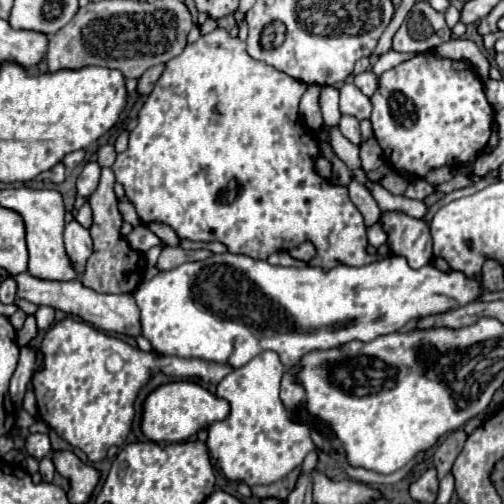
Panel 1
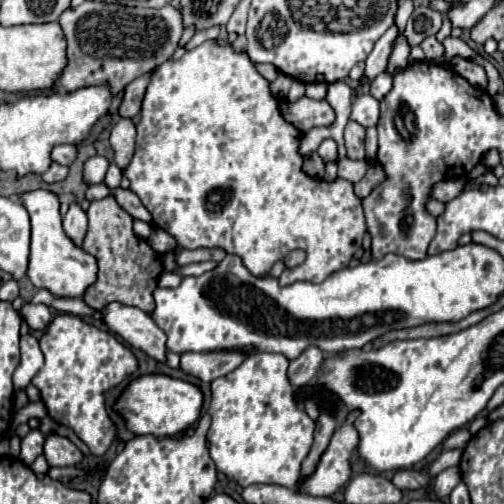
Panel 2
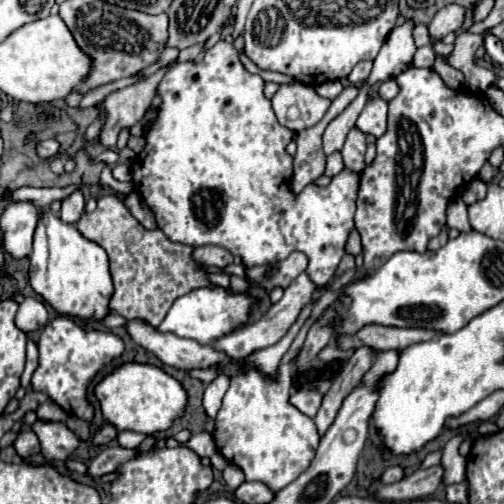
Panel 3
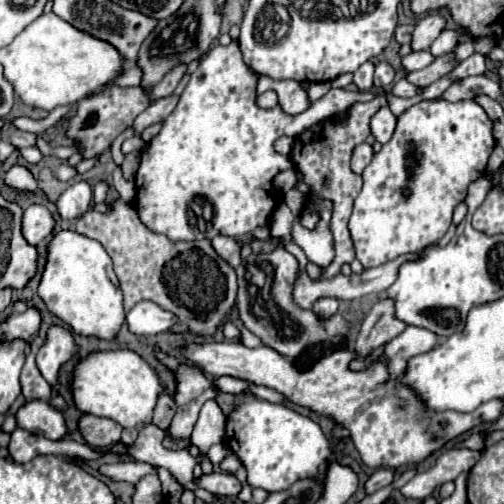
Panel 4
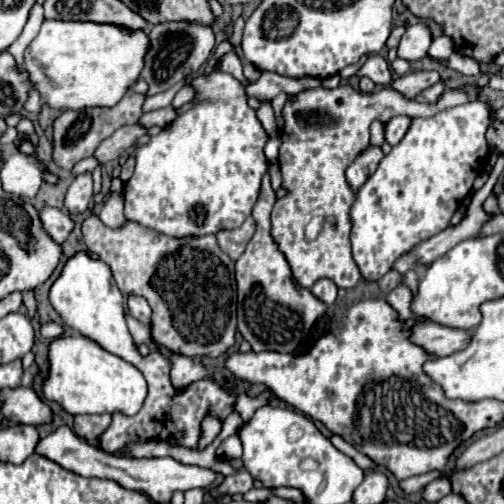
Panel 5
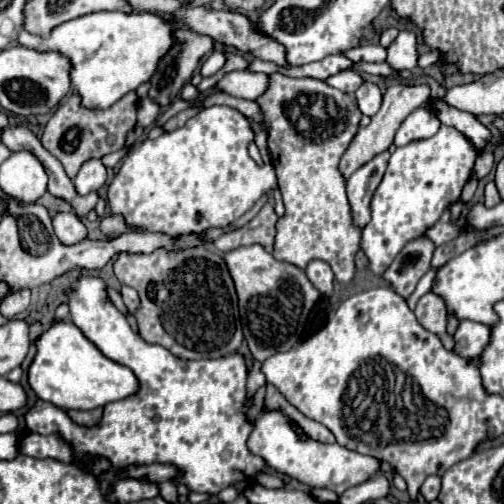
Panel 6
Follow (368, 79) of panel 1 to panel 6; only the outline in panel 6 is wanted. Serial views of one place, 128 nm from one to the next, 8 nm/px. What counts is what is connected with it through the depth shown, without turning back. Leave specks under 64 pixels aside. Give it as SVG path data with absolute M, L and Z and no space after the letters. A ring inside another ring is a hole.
M440 102L436 106L436 116L440 118L442 124L448 124L448 126L456 128L458 132L464 132L464 136L468 136L468 140L472 140L472 146L476 150L484 150L484 146L492 140L490 128L486 128L476 116L472 116L468 112L448 108L446 104Z

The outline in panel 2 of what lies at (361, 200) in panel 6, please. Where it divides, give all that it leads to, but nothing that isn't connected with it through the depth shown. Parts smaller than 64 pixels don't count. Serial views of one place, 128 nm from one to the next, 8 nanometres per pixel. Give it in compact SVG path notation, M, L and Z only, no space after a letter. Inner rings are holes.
M350 120L346 126L346 132L344 132L344 142L346 142L346 150L348 150L350 160L364 160L364 156L366 156L364 136L366 136L366 130L360 124Z

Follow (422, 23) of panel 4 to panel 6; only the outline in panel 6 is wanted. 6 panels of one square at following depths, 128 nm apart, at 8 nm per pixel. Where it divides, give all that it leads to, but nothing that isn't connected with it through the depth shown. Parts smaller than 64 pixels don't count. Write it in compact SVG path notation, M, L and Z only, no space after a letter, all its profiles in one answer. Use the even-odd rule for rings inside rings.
M400 32L396 36L396 40L390 44L388 48L388 56L386 56L386 64L396 70L396 72L404 72L416 66L418 60L418 52L416 52L416 34L414 32Z

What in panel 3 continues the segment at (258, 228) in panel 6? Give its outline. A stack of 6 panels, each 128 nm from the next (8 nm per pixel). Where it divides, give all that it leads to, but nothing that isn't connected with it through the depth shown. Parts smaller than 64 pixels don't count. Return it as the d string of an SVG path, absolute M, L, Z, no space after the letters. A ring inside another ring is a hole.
M208 244L208 246L198 246L198 248L194 248L194 260L198 260L198 262L202 262L202 264L206 264L206 266L210 266L210 268L226 268L228 264L232 264L232 260L234 260L234 256L226 250L226 248L220 248L220 246L212 246L212 244Z

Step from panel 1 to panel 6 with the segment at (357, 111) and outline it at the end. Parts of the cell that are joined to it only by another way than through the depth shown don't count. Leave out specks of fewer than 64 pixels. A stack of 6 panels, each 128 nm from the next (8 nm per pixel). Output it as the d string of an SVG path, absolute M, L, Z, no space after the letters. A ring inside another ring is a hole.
M416 108L398 128L394 144L404 146L412 140L426 140L428 136L434 136L440 130L440 120L432 114L428 114L422 108Z

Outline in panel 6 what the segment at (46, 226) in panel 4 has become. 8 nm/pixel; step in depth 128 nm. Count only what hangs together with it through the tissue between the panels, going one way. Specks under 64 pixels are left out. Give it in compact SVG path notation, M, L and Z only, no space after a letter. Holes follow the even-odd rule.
M56 214L52 218L52 224L54 224L54 232L58 236L58 240L62 244L78 244L82 242L86 236L88 236L88 230L86 226L82 224L82 220L76 216L76 214Z

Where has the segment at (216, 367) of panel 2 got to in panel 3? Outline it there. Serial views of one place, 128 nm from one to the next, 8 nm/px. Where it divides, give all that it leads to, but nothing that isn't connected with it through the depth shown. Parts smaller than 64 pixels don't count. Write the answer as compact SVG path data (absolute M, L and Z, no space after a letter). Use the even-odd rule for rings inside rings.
M302 272L298 278L294 278L294 282L284 290L284 296L274 302L268 312L256 322L256 324L250 324L250 326L244 326L240 328L240 332L230 332L228 336L222 336L220 340L216 340L216 346L218 350L226 352L230 358L236 358L236 360L242 360L246 358L248 354L252 354L254 350L260 350L260 348L266 348L266 346L272 346L276 342L282 340L282 336L290 330L290 326L294 324L294 320L300 316L300 312L314 302L314 292L318 290L318 284L312 284L312 280L308 280L308 274Z

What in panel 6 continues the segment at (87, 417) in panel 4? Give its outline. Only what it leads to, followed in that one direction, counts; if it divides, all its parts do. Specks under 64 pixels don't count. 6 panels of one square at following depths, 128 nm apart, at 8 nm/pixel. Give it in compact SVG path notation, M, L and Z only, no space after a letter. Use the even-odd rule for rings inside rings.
M94 408L94 410L70 410L68 416L76 422L76 424L84 424L84 426L94 426L100 416L102 416L102 408Z

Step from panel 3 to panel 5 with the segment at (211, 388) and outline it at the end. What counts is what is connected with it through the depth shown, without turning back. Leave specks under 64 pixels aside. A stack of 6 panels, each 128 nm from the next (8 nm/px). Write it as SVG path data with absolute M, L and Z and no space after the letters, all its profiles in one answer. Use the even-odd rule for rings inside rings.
M206 418L204 422L202 422L202 436L204 438L200 438L200 444L198 444L198 448L202 450L202 448L206 448L216 436L218 436L218 432L220 432L220 428L222 428L222 422L218 420L218 418Z

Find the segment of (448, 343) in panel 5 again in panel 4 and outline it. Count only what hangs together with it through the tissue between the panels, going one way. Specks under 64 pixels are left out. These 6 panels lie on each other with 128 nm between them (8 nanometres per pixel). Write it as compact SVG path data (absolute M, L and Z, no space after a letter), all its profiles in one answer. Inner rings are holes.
M408 326L400 336L396 336L396 340L390 340L384 350L384 356L390 360L390 376L400 376L404 372L404 364L408 364L412 356L420 356L420 352L430 352L436 342L438 336L434 332Z

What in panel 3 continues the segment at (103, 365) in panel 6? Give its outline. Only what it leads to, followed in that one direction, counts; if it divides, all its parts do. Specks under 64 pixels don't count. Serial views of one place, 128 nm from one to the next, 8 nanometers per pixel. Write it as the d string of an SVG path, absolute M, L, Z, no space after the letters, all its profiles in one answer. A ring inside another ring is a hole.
M124 362L116 366L94 386L94 396L100 402L102 416L110 424L114 424L118 430L134 430L142 434L156 434L170 428L174 418L182 416L186 404L186 392L178 380L154 364L138 362Z

